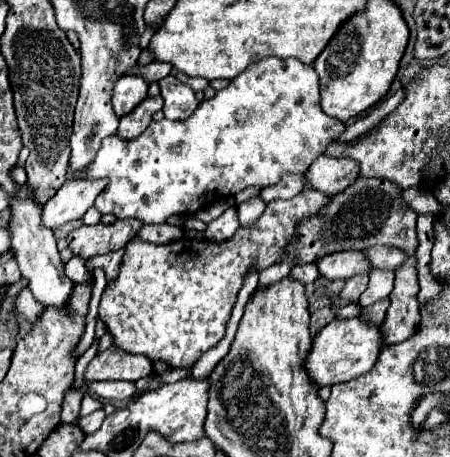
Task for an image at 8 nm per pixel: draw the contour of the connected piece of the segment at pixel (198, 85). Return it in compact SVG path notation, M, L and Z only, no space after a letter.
M179 72L179 74L177 74L177 78L179 78L183 84L187 84L191 90L195 90L195 92L205 90L205 88L209 86L209 82L207 82L207 80L203 80L203 78L191 78L191 76L183 74L183 72Z

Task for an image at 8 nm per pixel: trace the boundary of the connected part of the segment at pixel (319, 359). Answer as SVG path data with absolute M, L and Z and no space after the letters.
M335 318L331 324L321 328L321 332L313 340L313 348L305 362L309 378L319 386L333 386L367 374L385 346L381 330L381 326L369 324L363 318Z

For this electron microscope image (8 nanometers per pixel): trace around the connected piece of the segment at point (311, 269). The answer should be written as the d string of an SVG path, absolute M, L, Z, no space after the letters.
M303 264L303 266L295 266L295 268L291 270L291 274L289 274L289 278L295 278L295 280L303 282L305 286L313 284L313 282L315 282L319 276L321 276L321 274L319 274L319 270L317 270L317 266L315 266L315 264Z

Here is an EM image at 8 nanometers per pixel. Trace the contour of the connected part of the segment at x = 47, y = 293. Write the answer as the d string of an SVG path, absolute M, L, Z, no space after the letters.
M17 200L11 204L11 210L13 210L13 216L9 222L11 248L15 250L15 260L19 264L23 278L29 282L29 290L33 292L35 300L41 302L45 308L65 310L69 306L75 284L65 276L65 264L61 262L55 234L51 230L47 230L45 226L41 226L41 222L39 222L41 206L37 202Z

